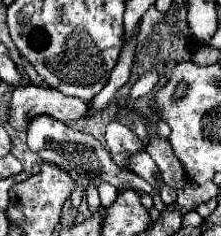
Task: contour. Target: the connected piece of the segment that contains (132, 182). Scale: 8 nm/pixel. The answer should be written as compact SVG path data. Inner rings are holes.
M37 115L37 119L33 119L33 123L29 123L29 127L27 127L27 145L41 159L59 165L61 169L65 169L73 177L77 187L75 187L75 191L73 191L70 199L75 213L77 213L76 209L79 209L81 197L83 197L83 191L87 189L87 185L95 185L97 187L101 181L107 181L107 183L111 183L115 187L135 187L135 189L145 191L145 193L153 196L153 187L132 171L117 167L111 161L109 151L93 135L81 133L81 131L73 131L71 127L67 127L65 123L53 119L53 117Z

